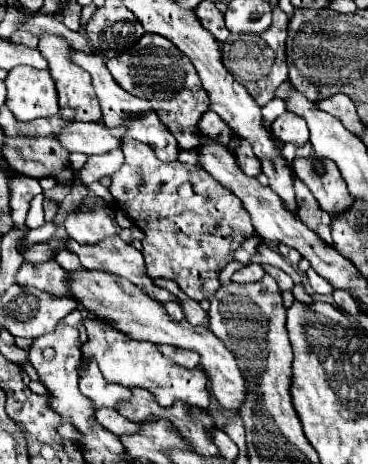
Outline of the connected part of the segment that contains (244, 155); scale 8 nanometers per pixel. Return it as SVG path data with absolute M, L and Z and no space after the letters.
M240 140L240 148L236 152L236 160L240 164L240 168L244 170L246 176L258 176L262 170L260 170L260 160L256 160L250 144L246 140Z

